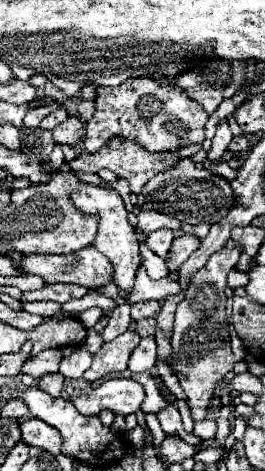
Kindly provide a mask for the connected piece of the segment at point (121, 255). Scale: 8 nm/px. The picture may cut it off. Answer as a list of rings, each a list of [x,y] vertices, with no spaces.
[[[81,185],[77,191],[71,193],[71,201],[77,211],[83,215],[95,215],[99,219],[99,249],[111,249],[111,263],[113,263],[113,283],[125,291],[125,299],[133,289],[133,281],[139,269],[139,241],[135,239],[135,229],[127,221],[127,209],[123,199],[117,191],[101,189],[95,185]]]

